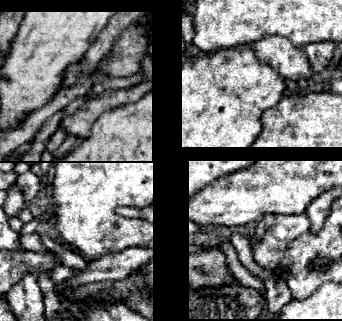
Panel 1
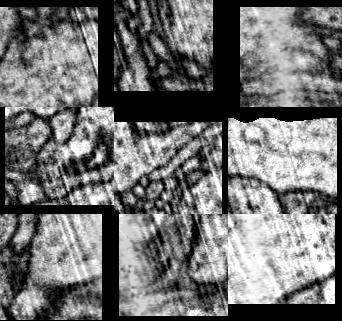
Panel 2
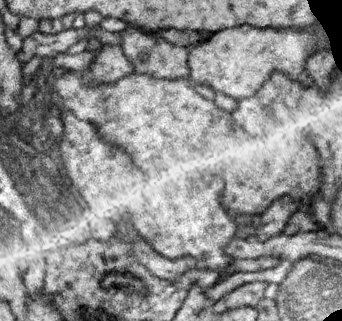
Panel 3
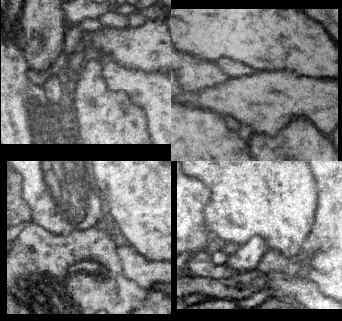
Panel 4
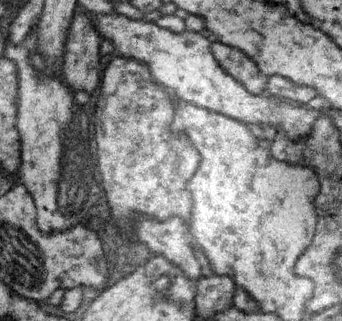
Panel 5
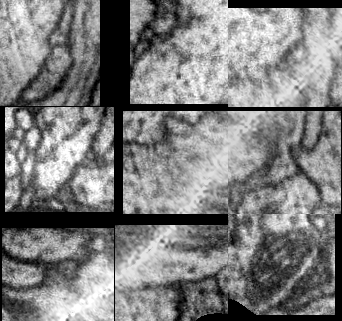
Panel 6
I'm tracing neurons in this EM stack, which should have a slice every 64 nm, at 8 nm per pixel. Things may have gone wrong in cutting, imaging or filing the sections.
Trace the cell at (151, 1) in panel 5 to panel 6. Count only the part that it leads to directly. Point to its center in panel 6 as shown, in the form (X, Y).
(9, 165)

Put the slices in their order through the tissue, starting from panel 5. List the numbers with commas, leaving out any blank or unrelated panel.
5, 6, 4, 3, 1, 2

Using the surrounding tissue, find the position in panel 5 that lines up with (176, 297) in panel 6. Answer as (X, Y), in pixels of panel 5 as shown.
(9, 149)

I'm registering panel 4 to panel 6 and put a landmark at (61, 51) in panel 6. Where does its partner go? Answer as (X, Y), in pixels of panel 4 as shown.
(216, 72)

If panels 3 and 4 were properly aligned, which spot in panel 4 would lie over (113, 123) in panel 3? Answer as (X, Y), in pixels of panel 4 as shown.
(141, 103)

